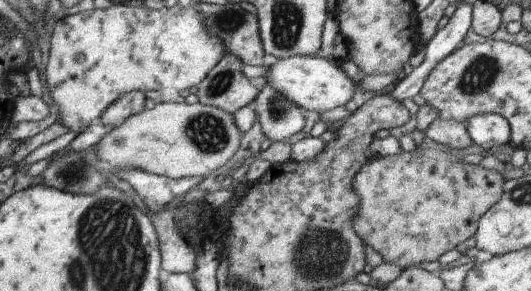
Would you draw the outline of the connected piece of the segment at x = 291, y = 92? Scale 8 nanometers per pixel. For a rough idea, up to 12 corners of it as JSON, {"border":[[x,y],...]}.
{"border":[[276,58],[265,78],[303,111],[345,105],[359,88],[340,62]]}

